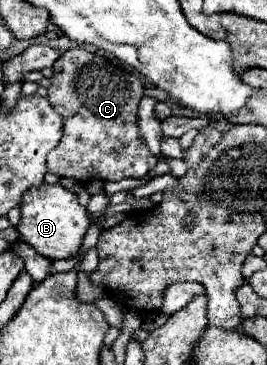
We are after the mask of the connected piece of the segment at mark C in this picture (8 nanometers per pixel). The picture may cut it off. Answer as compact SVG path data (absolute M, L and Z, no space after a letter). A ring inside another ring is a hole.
M71 48L53 64L51 86L47 88L47 92L51 106L63 116L65 122L59 146L55 146L47 156L47 168L51 174L61 178L73 178L81 184L89 184L93 180L101 182L119 182L123 178L141 180L151 174L151 170L157 164L157 156L149 152L137 126L137 104L145 92L143 80L137 74L113 64L99 52L89 52L85 48Z

